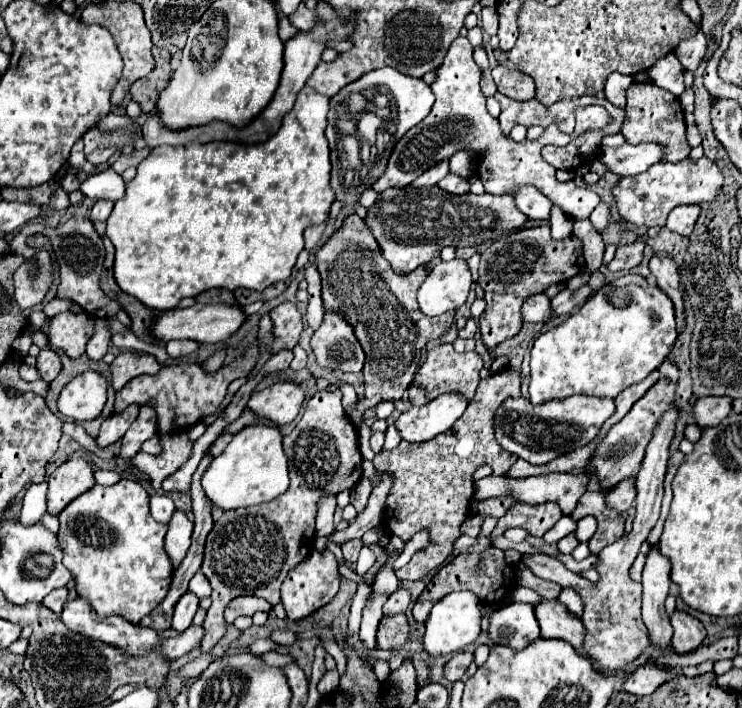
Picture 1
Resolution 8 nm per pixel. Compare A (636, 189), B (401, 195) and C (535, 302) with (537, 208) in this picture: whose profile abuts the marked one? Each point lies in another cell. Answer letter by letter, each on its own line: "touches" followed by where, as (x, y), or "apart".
A: apart
B: touches (519, 209)
C: apart

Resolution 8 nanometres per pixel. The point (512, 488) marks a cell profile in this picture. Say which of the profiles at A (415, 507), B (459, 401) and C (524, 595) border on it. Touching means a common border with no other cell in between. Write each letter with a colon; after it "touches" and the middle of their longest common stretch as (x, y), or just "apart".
A: touches (474, 490)
B: apart
C: apart

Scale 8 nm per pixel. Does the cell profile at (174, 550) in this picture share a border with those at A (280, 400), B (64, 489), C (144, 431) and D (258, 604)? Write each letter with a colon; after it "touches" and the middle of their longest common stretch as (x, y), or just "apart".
A: apart
B: apart
C: apart
D: apart

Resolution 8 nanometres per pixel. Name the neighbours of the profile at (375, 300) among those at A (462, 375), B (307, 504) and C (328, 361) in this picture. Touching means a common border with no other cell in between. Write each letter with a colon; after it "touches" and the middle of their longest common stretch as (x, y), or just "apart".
A: touches (411, 381)
B: touches (351, 420)
C: touches (353, 334)

